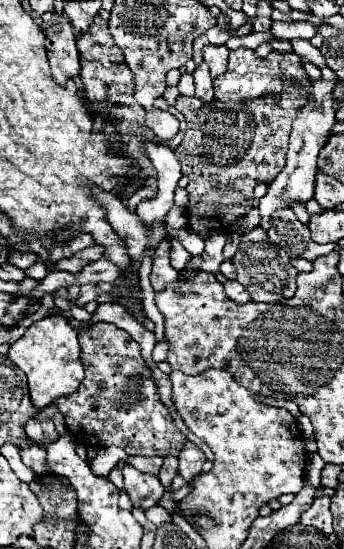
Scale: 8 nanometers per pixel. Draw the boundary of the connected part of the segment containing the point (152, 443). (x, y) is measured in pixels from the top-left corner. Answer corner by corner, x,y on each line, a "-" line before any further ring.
95,323
79,333
79,345
85,379
77,393
55,401
71,437
85,445
117,445
129,455
179,455
187,435
175,429
173,417
147,381
151,369
141,357
139,343
111,323

